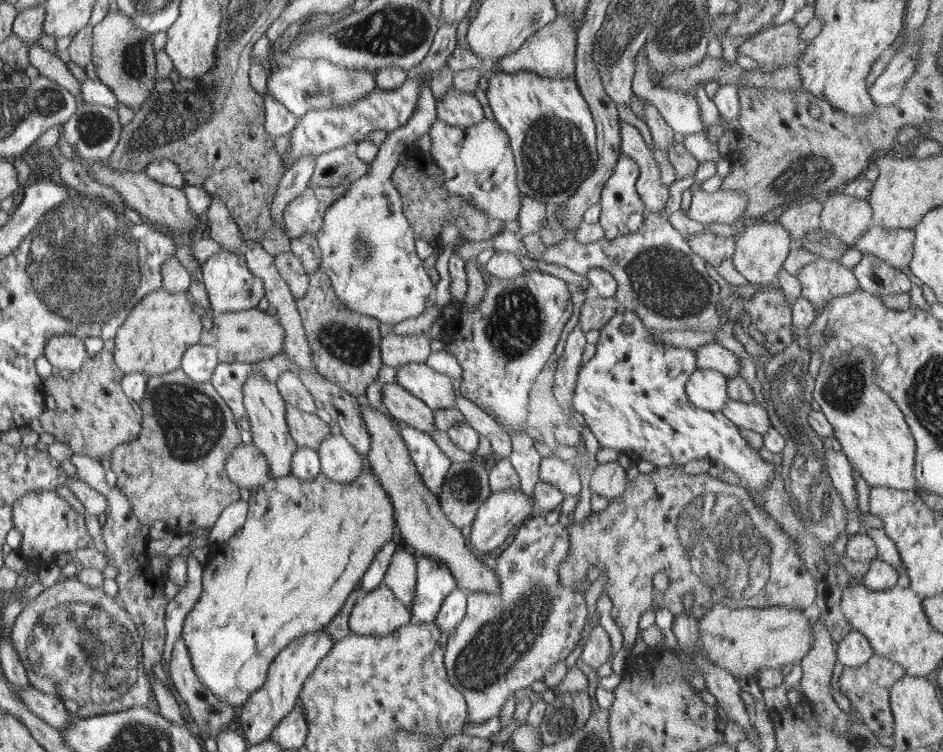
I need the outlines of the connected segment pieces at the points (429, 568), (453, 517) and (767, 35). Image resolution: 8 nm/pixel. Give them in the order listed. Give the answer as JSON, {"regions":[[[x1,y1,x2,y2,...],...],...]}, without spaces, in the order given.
{"regions":[[[416,554,416,581,410,604,412,621,430,623,436,617,442,600,457,588,447,565,427,556]],[[480,461,451,462,441,484,438,504,458,529,470,526,476,510,489,497,487,468]],[[792,20,776,25,773,28,765,28,763,32,757,32,743,40,737,47,737,54,744,54,755,60,761,68,777,68,797,65,801,55,807,48,807,42,800,39,800,28,795,26]]]}

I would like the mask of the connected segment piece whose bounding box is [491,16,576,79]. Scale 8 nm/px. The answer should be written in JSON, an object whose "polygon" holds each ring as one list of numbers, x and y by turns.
{"polygon":[[556,16,546,26,529,35,518,49,509,55,498,58,491,67,499,67,501,73,513,73,527,70,536,76,561,79,574,77,574,62,576,51,576,26,569,16]]}

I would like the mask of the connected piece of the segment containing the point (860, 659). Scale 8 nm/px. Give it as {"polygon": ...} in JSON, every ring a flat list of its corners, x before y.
{"polygon":[[855,629,850,631,836,643,835,658,843,667,862,665,873,655,868,640]]}

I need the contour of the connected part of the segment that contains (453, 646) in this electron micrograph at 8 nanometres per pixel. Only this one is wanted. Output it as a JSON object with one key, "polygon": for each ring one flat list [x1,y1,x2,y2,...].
{"polygon":[[535,514,523,521,511,543,495,559,493,574,499,581,498,594,466,592,464,615,446,635,442,661,449,684,460,692,465,702,467,722,482,723,497,717,509,695,541,679,549,666,563,660,575,648,587,613,583,593,573,593,561,586,555,573,559,564,568,559,564,520,547,524,542,514]]}

